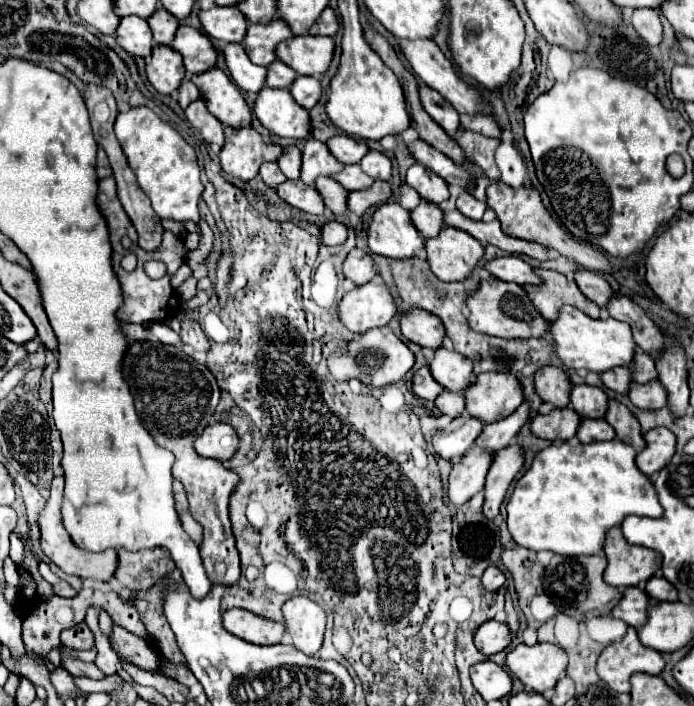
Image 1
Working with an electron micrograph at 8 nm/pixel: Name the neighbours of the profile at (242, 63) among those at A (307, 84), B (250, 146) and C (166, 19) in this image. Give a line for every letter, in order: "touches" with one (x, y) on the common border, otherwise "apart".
A: apart
B: apart
C: apart

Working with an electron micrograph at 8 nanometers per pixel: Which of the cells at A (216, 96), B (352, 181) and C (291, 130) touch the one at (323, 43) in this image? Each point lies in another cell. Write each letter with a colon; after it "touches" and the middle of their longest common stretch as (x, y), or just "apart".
A: apart
B: apart
C: apart

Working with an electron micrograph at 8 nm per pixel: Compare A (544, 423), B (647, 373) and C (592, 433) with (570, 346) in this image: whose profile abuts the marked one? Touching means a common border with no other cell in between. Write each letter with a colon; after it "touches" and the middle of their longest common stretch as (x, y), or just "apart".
A: apart
B: touches (632, 357)
C: apart

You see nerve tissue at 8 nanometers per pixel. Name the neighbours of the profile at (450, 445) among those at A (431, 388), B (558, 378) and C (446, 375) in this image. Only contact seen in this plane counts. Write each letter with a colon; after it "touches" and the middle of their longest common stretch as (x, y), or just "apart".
A: apart
B: apart
C: apart

